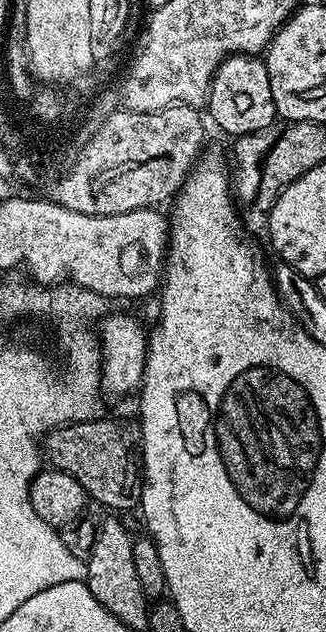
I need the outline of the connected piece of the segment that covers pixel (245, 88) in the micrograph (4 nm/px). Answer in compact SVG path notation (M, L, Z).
M231 56L219 65L209 87L208 108L208 119L213 119L229 138L264 132L272 126L278 114L271 98L271 78L267 78L264 59L257 56Z

